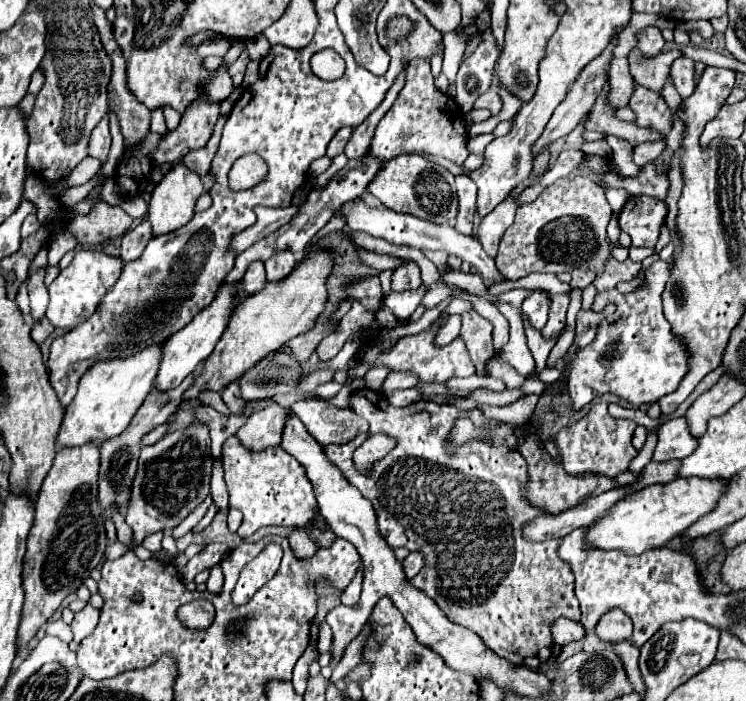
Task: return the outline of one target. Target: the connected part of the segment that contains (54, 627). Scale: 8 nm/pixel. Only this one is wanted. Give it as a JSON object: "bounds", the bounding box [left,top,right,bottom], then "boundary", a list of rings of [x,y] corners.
{"bounds":[46,619,72,643],"boundary":[[[60,619],[60,621],[50,621],[46,623],[46,635],[52,635],[62,639],[64,643],[70,643],[72,641],[72,629]]]}

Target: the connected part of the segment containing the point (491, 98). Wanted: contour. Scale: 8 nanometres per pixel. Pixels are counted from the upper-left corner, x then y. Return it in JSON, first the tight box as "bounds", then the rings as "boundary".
{"bounds":[474,87,502,113],"boundary":[[[490,87],[484,95],[480,95],[478,99],[476,99],[476,103],[474,103],[474,109],[478,109],[478,107],[482,107],[482,109],[488,109],[490,113],[498,113],[500,109],[502,109],[502,101],[500,101],[500,97],[496,95],[496,91],[494,91],[494,87]]]}

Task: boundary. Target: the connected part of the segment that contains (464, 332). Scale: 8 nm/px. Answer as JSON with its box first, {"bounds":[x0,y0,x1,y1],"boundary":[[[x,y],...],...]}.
{"bounds":[460,311,496,377],"boundary":[[[464,311],[460,339],[468,347],[470,359],[476,367],[476,375],[486,377],[486,363],[496,355],[492,345],[492,323],[480,317],[476,311]]]}

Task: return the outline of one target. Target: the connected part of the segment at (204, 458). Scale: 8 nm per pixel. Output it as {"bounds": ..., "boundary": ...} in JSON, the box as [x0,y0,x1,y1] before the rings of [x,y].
{"bounds":[126,425,210,545],"boundary":[[[190,425],[166,433],[156,445],[142,447],[138,473],[132,485],[132,503],[126,523],[134,529],[134,543],[140,545],[146,535],[176,527],[210,493],[210,435],[206,425]]]}

